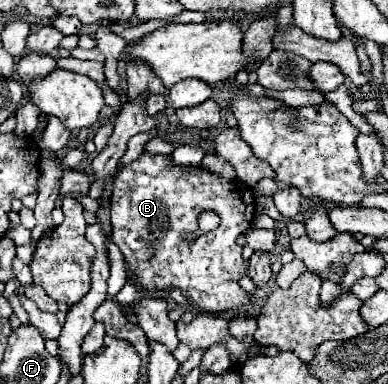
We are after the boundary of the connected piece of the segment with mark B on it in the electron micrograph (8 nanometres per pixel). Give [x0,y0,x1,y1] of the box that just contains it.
[111,152,255,312]

